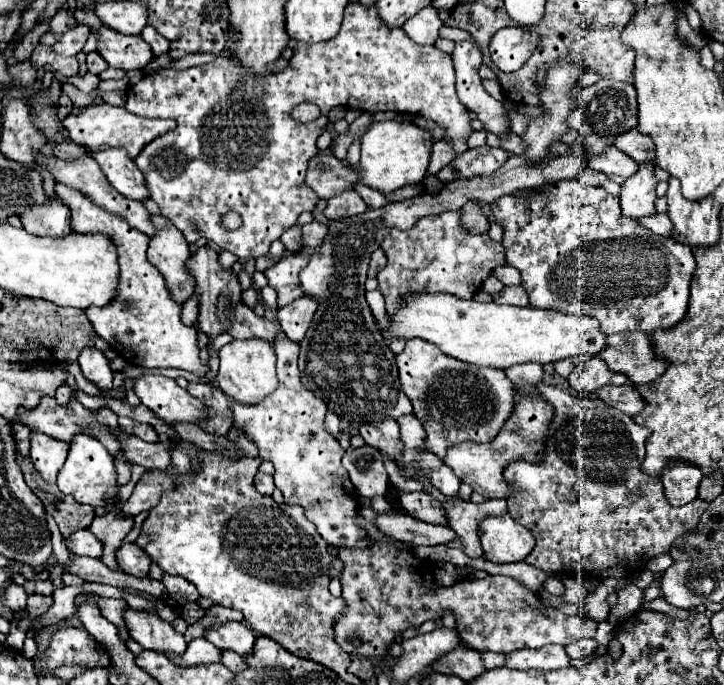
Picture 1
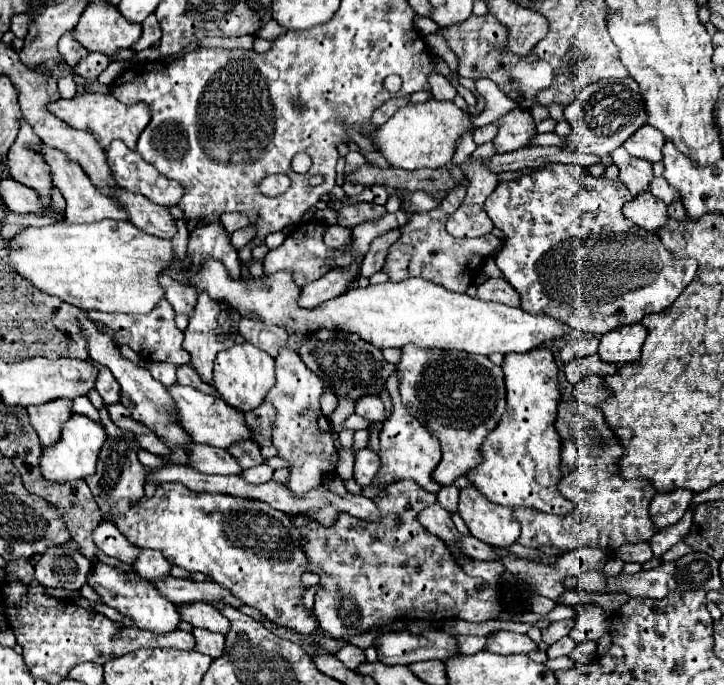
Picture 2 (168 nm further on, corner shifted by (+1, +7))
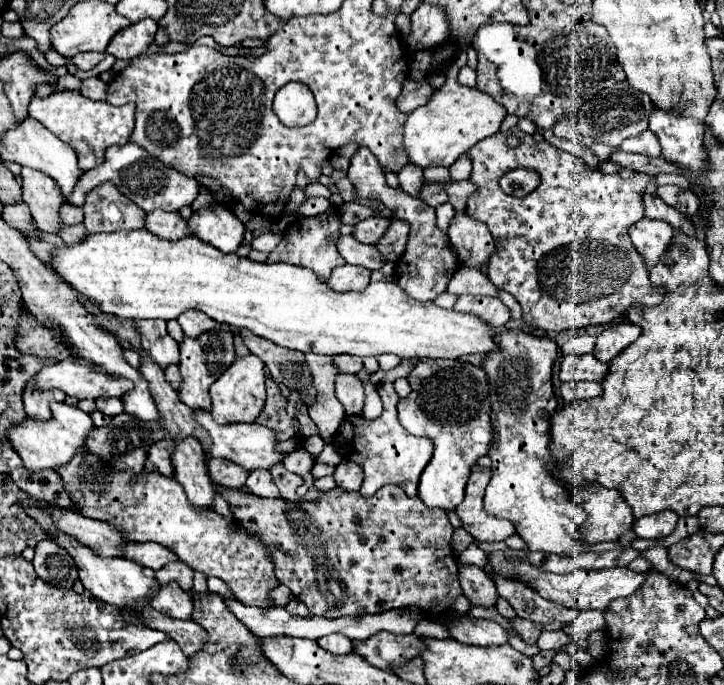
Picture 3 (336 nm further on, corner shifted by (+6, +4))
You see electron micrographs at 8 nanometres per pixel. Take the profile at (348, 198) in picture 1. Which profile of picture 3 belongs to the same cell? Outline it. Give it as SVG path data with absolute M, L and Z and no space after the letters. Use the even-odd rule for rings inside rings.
M367 217L367 219L359 221L357 225L353 225L353 237L361 243L373 245L379 237L383 237L387 227L389 227L389 219L385 219L385 217Z

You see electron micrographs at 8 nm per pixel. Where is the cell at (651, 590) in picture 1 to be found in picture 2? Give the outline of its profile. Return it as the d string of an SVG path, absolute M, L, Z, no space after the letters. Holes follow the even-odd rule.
M678 542L676 546L672 546L672 548L662 556L662 563L678 560L678 558L682 558L682 556L688 554L688 552L692 552L692 548L690 548L688 544L684 544L684 542Z

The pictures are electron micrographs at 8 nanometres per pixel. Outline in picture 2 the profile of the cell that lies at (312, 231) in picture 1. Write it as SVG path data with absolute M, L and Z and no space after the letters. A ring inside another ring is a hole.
M330 226L324 236L324 242L330 248L340 248L340 250L344 250L344 246L348 246L350 240L352 240L352 230L342 228L342 226Z

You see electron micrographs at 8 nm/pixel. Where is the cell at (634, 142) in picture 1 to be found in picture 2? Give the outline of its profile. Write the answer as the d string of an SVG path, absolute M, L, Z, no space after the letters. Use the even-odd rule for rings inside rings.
M648 124L642 126L636 134L632 134L632 138L624 142L624 148L628 150L630 156L644 158L650 162L662 160L662 146L664 146L664 136L660 134L660 130Z

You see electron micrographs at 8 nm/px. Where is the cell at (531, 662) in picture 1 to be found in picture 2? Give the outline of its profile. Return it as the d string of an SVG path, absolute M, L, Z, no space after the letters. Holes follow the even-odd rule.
M498 630L494 634L488 636L488 652L494 654L528 654L530 650L536 650L538 644L532 642L526 634L514 634L514 632L506 632L506 630Z

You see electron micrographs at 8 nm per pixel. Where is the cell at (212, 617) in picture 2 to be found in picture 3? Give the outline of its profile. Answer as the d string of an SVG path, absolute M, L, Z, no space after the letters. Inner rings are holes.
M161 585L159 597L155 597L155 605L151 607L171 619L189 621L193 615L193 599L179 585Z

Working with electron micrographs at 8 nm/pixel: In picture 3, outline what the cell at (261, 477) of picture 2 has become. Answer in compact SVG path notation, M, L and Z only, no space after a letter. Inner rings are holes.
M267 469L251 471L245 485L259 497L279 497L279 491L277 491L277 487L271 479L271 473Z

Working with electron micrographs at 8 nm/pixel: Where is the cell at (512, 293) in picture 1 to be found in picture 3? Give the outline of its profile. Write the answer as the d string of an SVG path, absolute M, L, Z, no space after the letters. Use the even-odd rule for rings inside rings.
M461 295L455 303L455 309L475 313L477 317L483 317L483 321L491 321L491 325L505 325L511 319L511 311L501 303L499 297Z

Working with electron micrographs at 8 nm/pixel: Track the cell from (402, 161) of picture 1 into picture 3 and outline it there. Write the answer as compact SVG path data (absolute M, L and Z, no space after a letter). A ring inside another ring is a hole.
M455 65L449 67L445 77L447 77L445 85L437 89L425 105L411 111L403 125L403 147L409 157L409 163L421 169L433 165L451 167L455 159L469 151L475 143L495 135L499 131L503 117L507 115L503 105L487 97L487 93L459 85Z

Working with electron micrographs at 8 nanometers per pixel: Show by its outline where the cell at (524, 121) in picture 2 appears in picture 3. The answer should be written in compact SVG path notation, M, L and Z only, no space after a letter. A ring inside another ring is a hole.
M513 127L507 133L495 133L493 137L479 141L469 151L469 157L473 161L473 173L469 181L473 181L479 189L469 197L467 213L487 223L495 239L501 237L507 241L503 249L491 257L489 279L495 287L505 289L519 301L523 309L523 321L527 325L543 331L611 325L621 319L631 305L655 307L665 301L667 289L655 285L649 279L645 259L635 249L627 233L627 229L643 217L641 193L649 181L645 173L635 173L631 179L621 179L619 175L603 175L601 171L591 171L581 157L557 149L547 141L537 143L519 127ZM509 137L517 137L521 143L517 147L509 147ZM513 169L535 171L541 179L537 189L525 197L513 197L501 191L499 177Z

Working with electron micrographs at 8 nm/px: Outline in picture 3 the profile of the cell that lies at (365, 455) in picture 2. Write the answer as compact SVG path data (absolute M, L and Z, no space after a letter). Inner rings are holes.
M343 461L335 467L333 477L341 489L359 491L359 487L363 483L363 469L353 461Z

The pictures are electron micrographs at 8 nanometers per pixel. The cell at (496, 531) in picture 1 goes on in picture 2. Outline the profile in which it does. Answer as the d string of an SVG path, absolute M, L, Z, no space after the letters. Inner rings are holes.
M474 486L460 490L458 514L466 522L470 534L490 546L508 548L520 538L520 522L514 510L492 504Z

